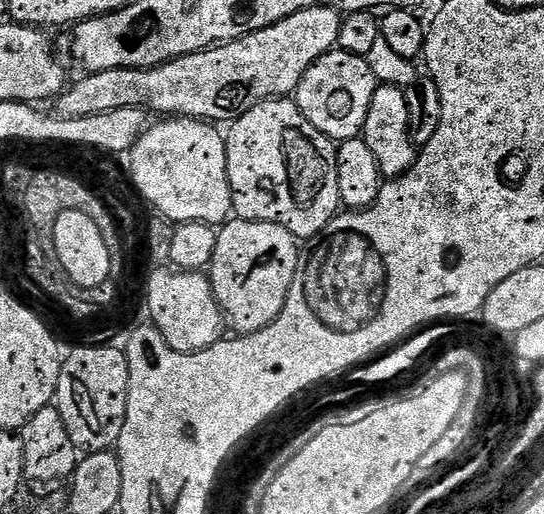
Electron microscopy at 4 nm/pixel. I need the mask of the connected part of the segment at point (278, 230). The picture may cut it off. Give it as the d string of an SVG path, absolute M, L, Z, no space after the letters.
M233 217L217 231L217 244L211 264L213 290L217 292L217 302L222 311L231 317L231 323L241 333L258 331L271 325L288 303L289 291L298 282L303 267L301 251L297 248L298 236L281 223L264 223L262 219L242 219Z

